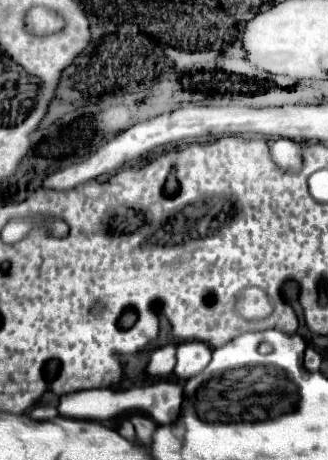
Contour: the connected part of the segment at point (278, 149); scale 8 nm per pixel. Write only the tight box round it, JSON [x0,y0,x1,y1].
[271,139,303,173]

